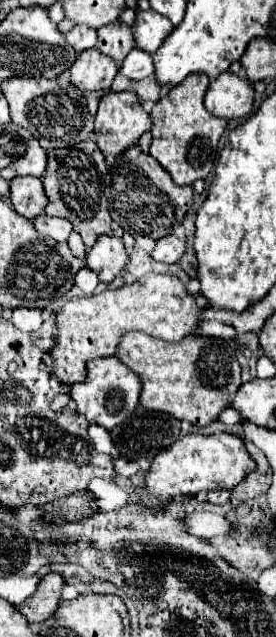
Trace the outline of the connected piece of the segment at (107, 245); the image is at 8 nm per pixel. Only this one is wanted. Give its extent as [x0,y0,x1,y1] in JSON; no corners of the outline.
[86,235,128,283]

